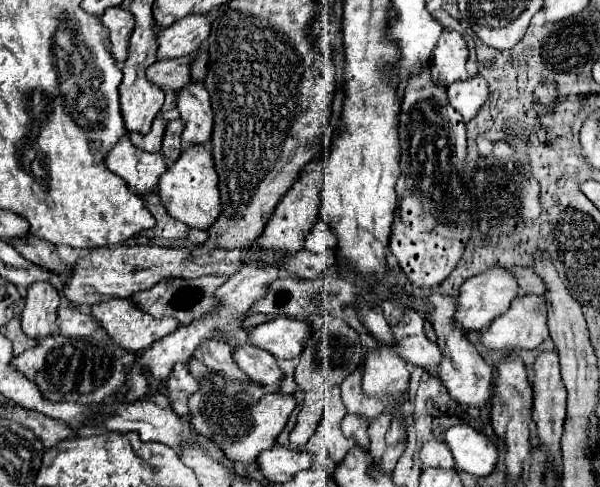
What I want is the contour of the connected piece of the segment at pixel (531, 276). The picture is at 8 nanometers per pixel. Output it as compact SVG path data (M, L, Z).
M509 267L509 269L515 273L521 293L535 295L543 295L545 293L543 279L533 269L521 269L521 267Z

